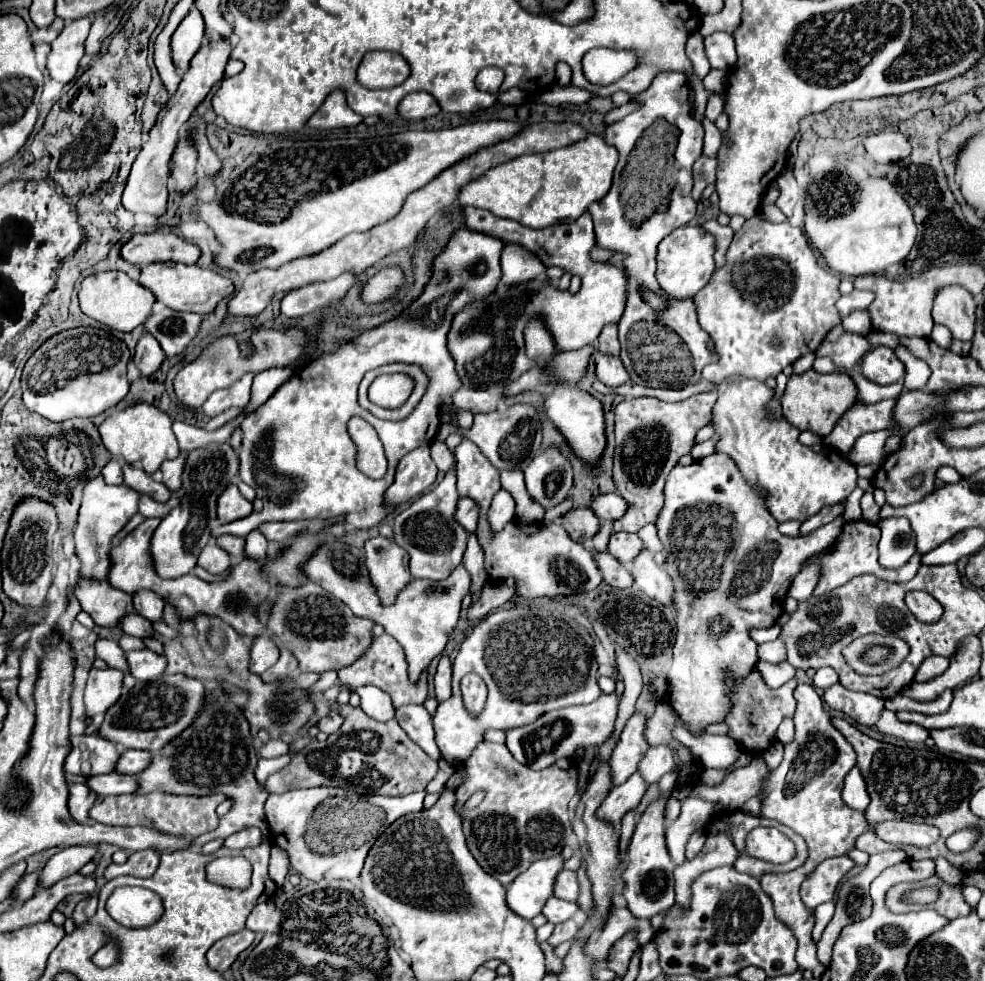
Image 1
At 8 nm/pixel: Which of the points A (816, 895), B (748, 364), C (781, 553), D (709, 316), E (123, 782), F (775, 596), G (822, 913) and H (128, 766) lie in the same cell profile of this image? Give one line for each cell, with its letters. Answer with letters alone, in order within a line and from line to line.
A
B D
C F
E
G
H

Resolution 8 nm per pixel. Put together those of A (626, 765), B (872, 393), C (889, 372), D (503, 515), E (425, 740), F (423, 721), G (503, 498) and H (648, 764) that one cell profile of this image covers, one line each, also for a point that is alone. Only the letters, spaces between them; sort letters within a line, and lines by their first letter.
A
B
C
D G
E F
H

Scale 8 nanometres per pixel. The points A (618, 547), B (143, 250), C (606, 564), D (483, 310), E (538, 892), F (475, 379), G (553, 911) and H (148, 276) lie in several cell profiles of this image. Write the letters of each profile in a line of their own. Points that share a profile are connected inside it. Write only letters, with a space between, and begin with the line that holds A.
A
B
C
D F
E
G
H

